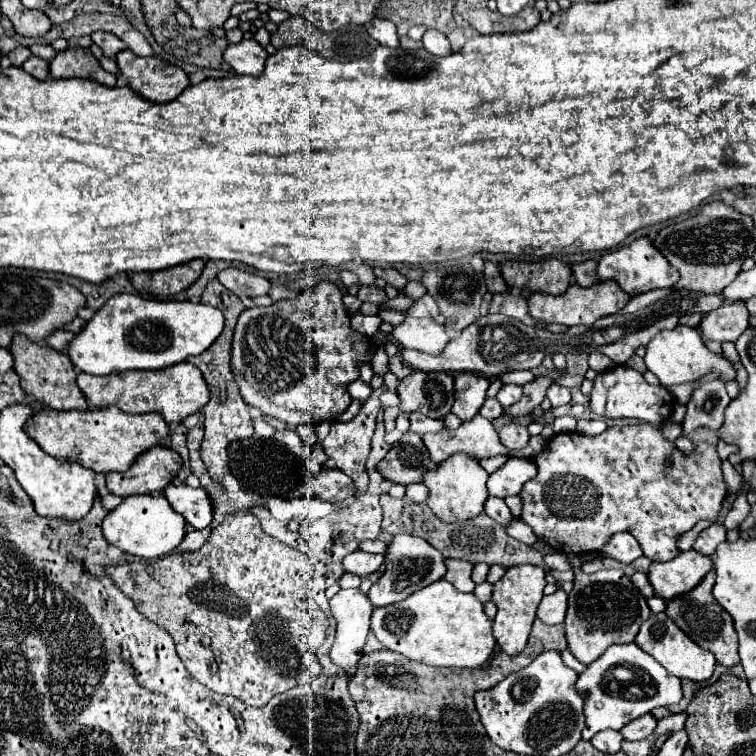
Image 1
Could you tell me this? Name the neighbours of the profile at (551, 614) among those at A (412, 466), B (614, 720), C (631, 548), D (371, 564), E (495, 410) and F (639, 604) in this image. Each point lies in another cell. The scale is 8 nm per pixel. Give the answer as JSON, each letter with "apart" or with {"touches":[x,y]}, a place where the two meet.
{"A":"apart","B":"apart","C":"apart","D":"apart","E":"apart","F":{"touches":[566,609]}}

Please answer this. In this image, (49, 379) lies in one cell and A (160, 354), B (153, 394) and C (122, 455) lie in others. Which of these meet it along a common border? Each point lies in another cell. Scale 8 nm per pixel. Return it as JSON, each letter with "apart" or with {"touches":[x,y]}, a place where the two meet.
{"A":{"touches":[71,361]},"B":{"touches":[81,390]},"C":{"touches":[68,409]}}

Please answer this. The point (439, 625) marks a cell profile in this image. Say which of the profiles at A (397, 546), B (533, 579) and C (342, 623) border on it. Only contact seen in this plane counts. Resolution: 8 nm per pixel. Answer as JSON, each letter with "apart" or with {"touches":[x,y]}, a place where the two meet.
{"A":{"touches":[409,595]},"B":{"touches":[494,635]},"C":{"touches":[370,618]}}

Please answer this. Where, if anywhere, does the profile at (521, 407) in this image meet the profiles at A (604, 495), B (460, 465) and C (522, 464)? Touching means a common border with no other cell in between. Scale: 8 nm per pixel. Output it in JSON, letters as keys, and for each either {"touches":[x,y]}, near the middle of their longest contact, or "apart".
{"A":"apart","B":"apart","C":"apart"}

